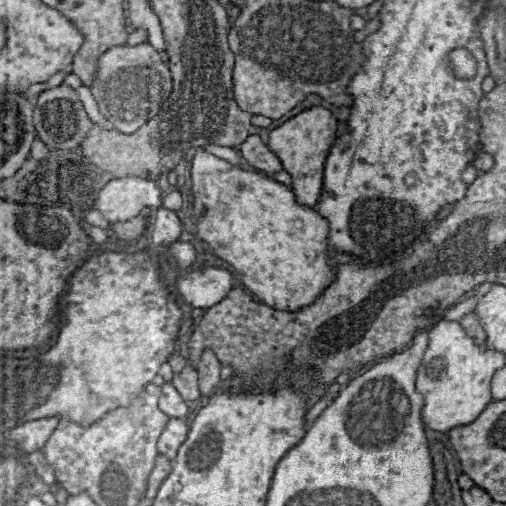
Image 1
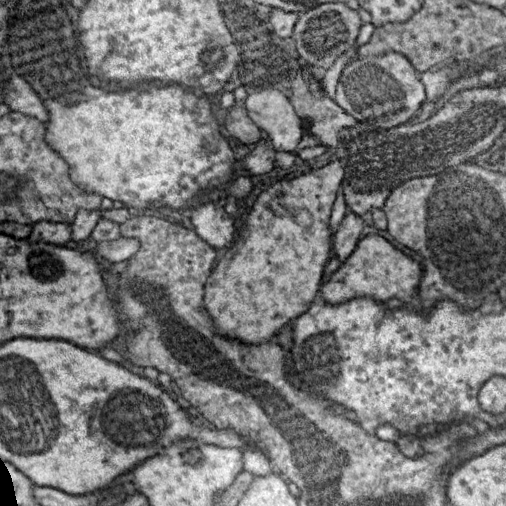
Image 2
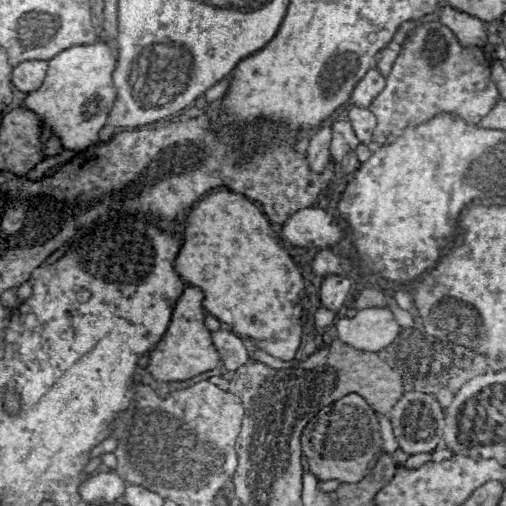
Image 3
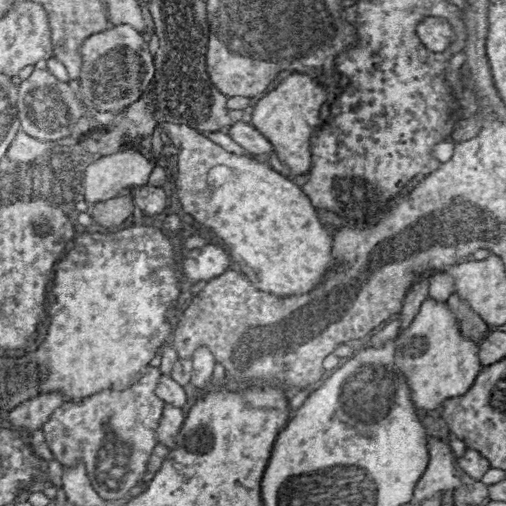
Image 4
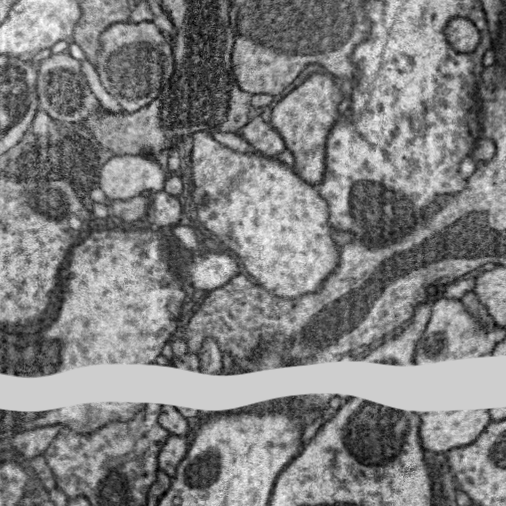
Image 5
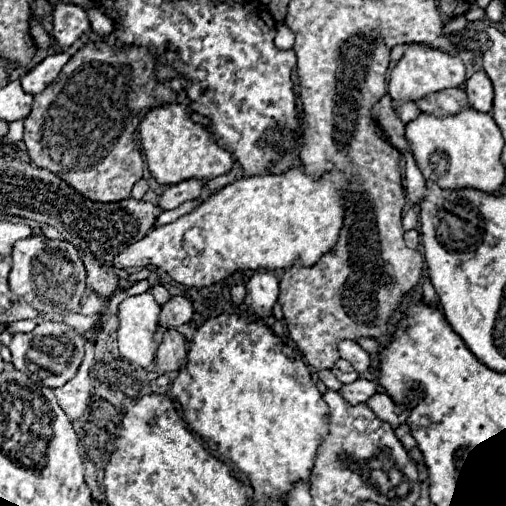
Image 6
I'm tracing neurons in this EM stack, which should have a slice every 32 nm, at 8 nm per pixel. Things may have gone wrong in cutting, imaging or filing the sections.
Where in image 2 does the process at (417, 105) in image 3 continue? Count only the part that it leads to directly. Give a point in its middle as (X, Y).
(21, 180)

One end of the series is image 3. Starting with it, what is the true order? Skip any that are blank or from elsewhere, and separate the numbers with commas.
3, 1, 5, 2, 4, 6

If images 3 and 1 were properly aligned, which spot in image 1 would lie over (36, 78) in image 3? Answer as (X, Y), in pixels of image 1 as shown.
(499, 383)

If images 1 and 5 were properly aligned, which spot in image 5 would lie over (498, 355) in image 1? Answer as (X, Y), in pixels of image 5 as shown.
(499, 327)

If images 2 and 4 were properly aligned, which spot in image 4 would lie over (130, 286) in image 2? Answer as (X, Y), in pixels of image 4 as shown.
(240, 360)

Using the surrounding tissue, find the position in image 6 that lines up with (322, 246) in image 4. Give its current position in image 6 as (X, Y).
(306, 188)

